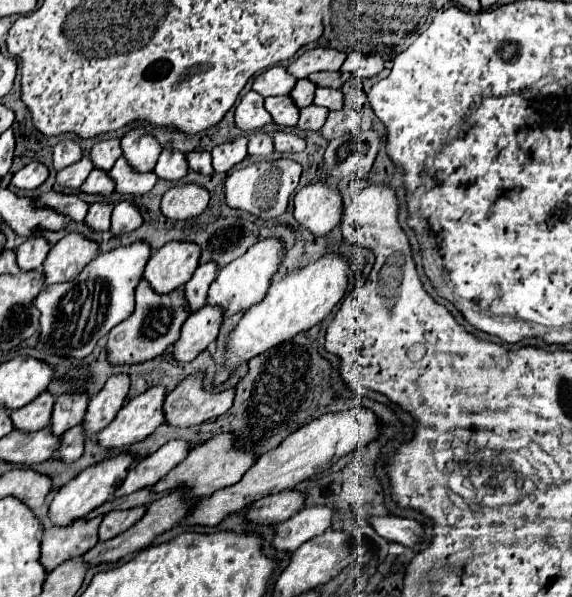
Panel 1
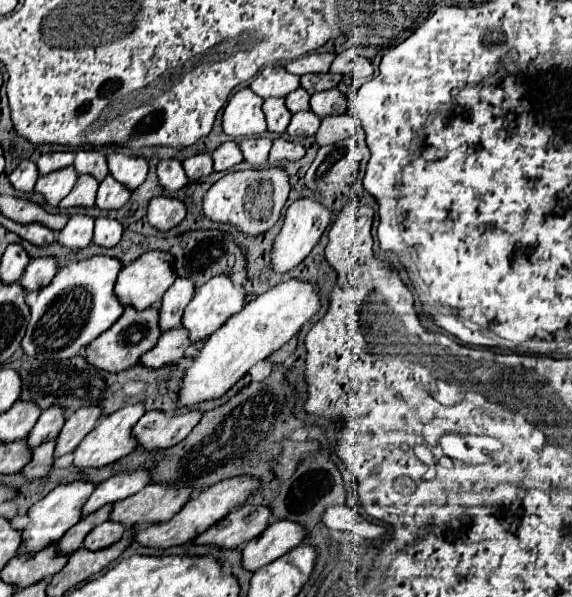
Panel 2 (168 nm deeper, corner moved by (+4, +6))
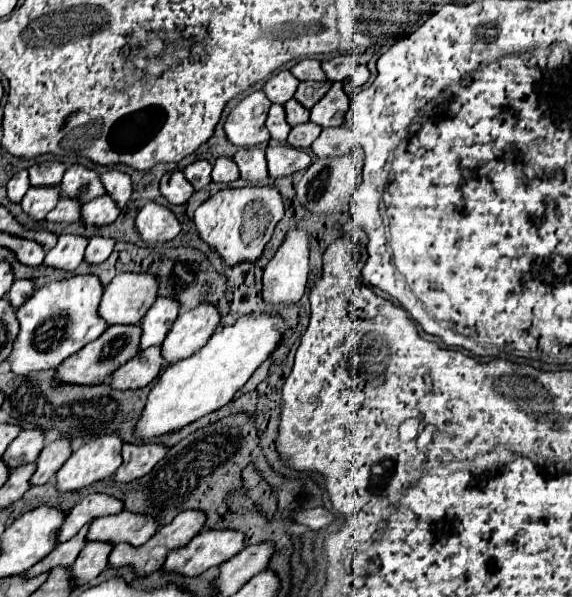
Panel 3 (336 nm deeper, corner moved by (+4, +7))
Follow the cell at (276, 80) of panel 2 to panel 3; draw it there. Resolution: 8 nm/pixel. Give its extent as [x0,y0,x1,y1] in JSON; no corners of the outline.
[264,70,298,104]

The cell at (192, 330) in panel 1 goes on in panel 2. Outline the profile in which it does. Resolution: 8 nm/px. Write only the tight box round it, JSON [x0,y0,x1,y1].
[138,329,190,369]

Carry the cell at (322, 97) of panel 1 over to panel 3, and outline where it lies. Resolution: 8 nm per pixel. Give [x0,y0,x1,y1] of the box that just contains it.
[310,82,350,128]

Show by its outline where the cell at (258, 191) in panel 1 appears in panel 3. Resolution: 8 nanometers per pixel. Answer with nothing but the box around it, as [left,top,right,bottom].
[194,186,284,264]

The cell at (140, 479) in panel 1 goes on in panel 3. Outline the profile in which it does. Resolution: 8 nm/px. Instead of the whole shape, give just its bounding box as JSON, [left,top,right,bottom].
[58,492,124,542]

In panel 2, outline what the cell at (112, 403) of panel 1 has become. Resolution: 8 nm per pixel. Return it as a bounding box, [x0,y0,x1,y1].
[54,407,100,461]

